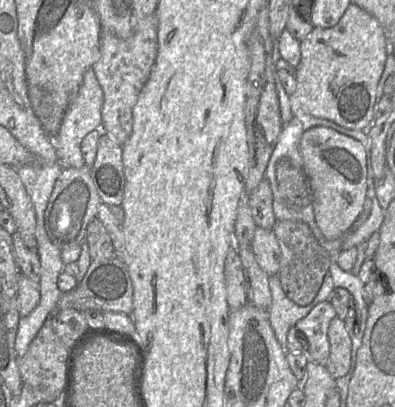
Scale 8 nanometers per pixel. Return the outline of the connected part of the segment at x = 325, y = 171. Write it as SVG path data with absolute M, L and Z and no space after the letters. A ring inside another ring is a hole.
M325 127L310 128L300 139L314 220L326 240L340 237L358 218L366 197L366 154L362 144Z

